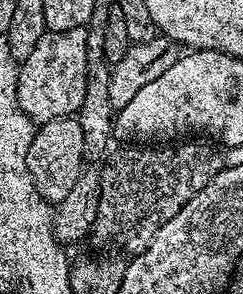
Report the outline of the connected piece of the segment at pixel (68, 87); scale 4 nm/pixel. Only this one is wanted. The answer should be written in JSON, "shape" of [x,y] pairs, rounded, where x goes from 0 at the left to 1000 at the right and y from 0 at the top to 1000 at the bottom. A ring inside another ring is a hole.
{"shape":[[[300,99],[296,105],[193,105],[148,146],[119,190],[86,207],[74,228],[74,293],[66,337],[82,378],[115,391],[128,412],[169,418],[296,398],[317,388],[325,364],[346,350],[346,310],[362,296],[362,109],[354,99]]]}

